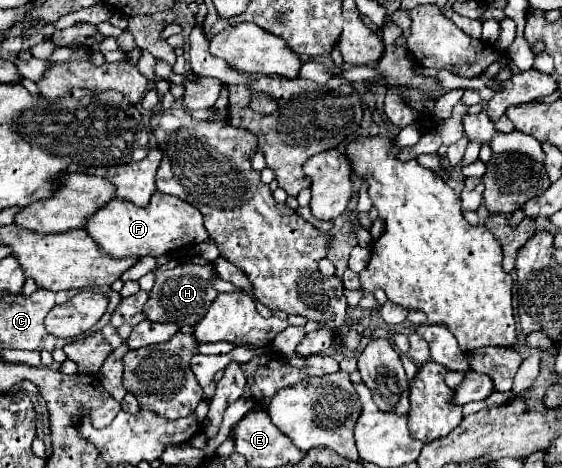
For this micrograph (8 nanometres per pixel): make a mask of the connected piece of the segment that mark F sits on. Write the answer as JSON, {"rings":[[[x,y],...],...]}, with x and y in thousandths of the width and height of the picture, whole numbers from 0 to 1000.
{"rings":[[[285,408],[274,412],[263,442],[242,442],[221,425],[196,429],[189,442],[181,442],[181,451],[160,464],[153,494],[181,528],[181,536],[199,549],[285,549],[310,532],[331,528],[335,519],[352,524],[370,511],[356,451],[324,425],[292,417]]]}

